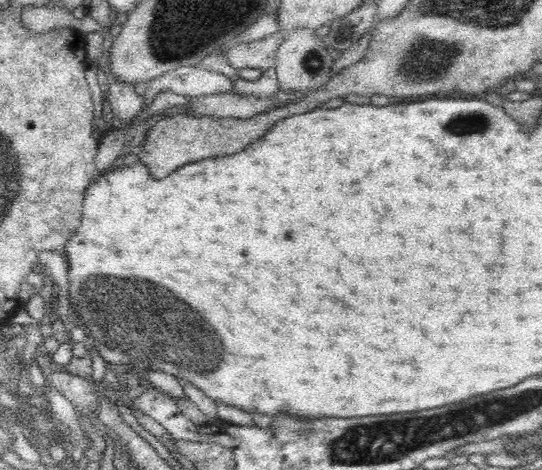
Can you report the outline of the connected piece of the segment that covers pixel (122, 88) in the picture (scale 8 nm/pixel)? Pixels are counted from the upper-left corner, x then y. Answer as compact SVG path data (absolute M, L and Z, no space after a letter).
M110 80L107 99L110 101L113 117L127 124L145 107L143 97L136 93L133 84L123 81Z

